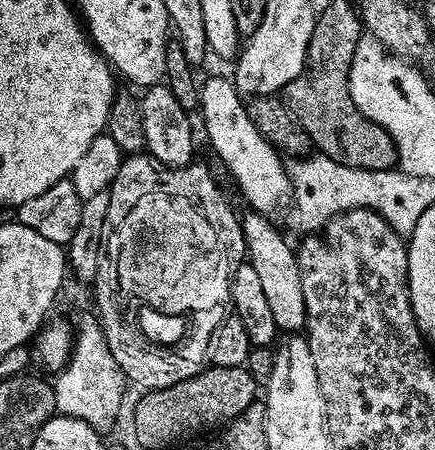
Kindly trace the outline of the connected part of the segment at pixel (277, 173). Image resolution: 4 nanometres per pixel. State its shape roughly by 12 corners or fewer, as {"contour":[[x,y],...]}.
{"contour":[[227,76],[199,89],[214,153],[258,214],[290,198],[288,170]]}

